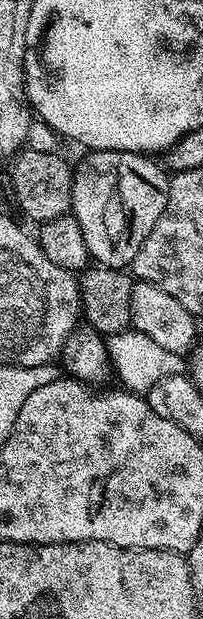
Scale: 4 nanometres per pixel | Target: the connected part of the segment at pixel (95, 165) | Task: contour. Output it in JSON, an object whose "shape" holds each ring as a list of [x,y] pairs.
{"shape":[[[92,150],[84,155],[79,166],[77,162],[71,176],[71,213],[75,215],[77,224],[81,224],[81,236],[85,236],[85,246],[92,259],[100,267],[123,270],[130,267],[141,244],[145,244],[145,236],[153,232],[153,224],[157,224],[161,212],[165,212],[168,171],[160,163],[159,167],[154,157],[146,154],[134,154],[124,150]]]}

